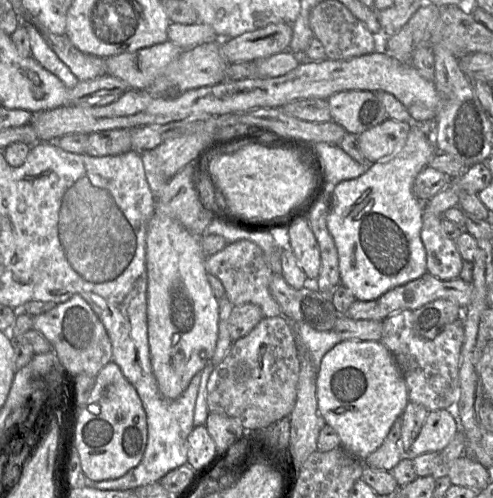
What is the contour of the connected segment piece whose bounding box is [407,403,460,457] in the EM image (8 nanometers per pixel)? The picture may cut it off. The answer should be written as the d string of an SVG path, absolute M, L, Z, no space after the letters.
M457 403L449 409L430 411L407 456L441 452L460 430Z

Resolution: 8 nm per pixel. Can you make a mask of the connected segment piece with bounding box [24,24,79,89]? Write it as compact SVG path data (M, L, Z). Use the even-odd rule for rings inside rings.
M24 24L24 27L30 39L31 57L45 70L55 75L67 89L75 87L79 80L49 47L37 29L31 24L29 26Z

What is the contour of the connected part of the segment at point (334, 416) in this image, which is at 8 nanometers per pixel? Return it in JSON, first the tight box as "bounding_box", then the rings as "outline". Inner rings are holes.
{"bounding_box":[317,340,409,461],"outline":[[[344,340],[336,344],[323,357],[317,376],[317,400],[318,409],[325,420],[325,423],[331,426],[339,435],[341,439],[341,447],[349,454],[364,461],[371,453],[376,451],[384,442],[392,425],[399,418],[402,417],[407,404],[409,403],[408,388],[404,376],[398,367],[392,353],[380,341],[363,341],[363,340]]]}

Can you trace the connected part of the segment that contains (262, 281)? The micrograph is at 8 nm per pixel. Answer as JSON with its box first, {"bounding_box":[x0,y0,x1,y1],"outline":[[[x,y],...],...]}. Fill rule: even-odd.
{"bounding_box":[206,240,282,317],"outline":[[[249,240],[228,243],[225,248],[206,257],[207,273],[216,276],[225,288],[225,294],[233,306],[246,303],[257,305],[263,316],[277,317],[282,315],[278,302],[270,292],[270,281],[274,275],[261,248]]]}

